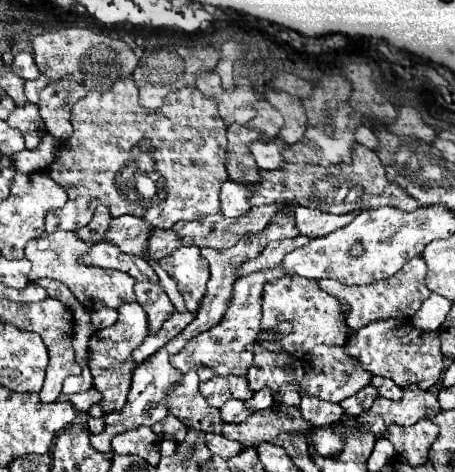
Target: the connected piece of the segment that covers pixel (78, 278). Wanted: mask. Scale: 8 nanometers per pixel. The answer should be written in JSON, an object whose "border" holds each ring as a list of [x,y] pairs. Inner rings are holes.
{"border":[[[52,232],[52,234],[42,234],[40,238],[34,238],[26,246],[26,258],[32,262],[30,270],[30,280],[34,282],[36,278],[52,278],[64,282],[72,294],[76,294],[78,302],[88,308],[88,310],[98,310],[98,308],[118,308],[124,302],[134,302],[134,278],[128,276],[126,272],[120,270],[108,270],[108,268],[90,268],[80,264],[76,258],[88,250],[92,242],[80,240],[74,232]]]}

